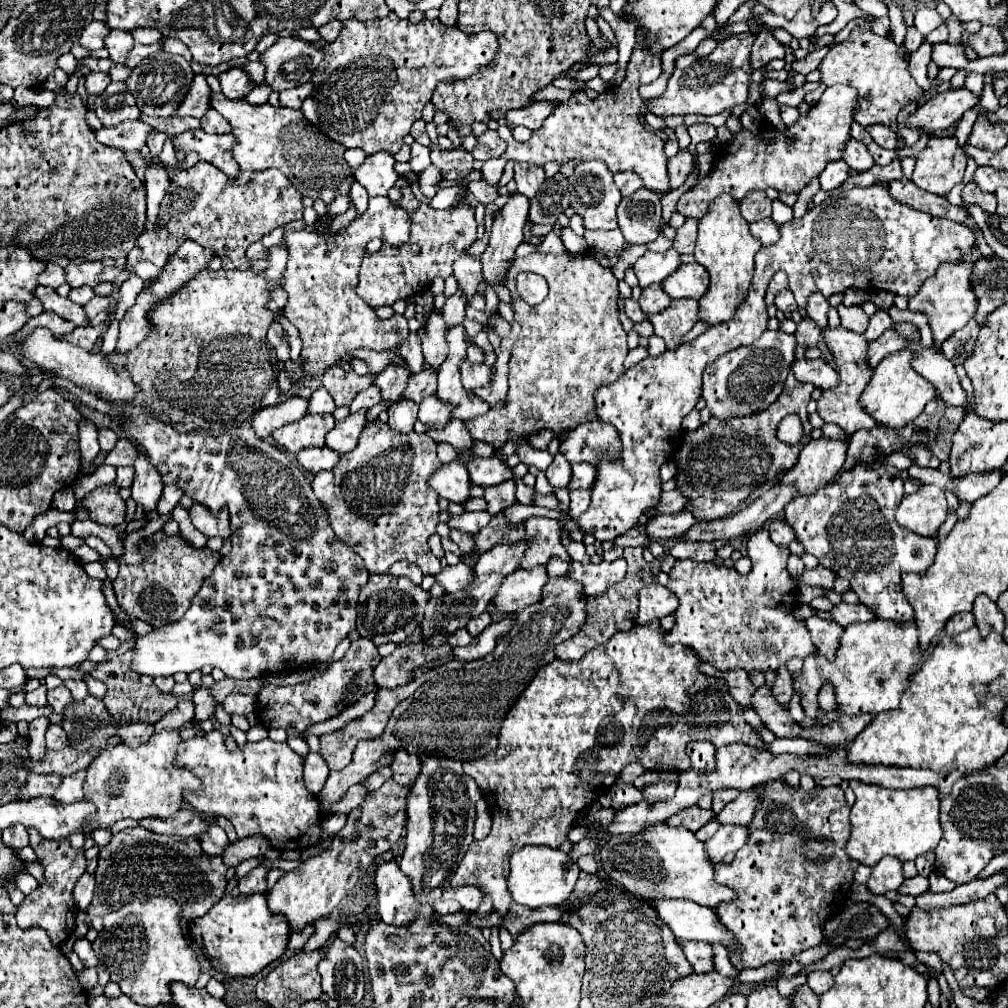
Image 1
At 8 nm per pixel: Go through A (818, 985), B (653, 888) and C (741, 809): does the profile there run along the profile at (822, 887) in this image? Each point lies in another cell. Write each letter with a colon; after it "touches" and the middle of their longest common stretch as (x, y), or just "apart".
A: apart
B: touches (724, 884)
C: touches (758, 807)

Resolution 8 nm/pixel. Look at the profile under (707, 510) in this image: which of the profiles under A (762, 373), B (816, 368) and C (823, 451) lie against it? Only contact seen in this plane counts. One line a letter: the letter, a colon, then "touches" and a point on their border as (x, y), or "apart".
A: touches (757, 410)
B: touches (801, 381)
C: touches (798, 457)

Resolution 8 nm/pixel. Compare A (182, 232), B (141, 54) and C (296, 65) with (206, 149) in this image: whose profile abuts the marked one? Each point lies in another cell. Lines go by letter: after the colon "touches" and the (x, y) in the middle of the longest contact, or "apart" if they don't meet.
A: touches (220, 169)
B: apart
C: apart

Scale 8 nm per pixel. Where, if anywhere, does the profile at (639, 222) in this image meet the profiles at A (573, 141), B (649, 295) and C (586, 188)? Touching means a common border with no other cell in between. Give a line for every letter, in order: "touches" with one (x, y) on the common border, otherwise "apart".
A: touches (651, 190)
B: apart
C: touches (616, 212)

